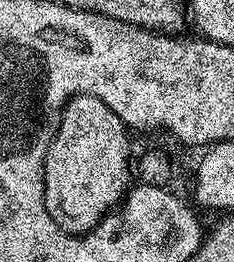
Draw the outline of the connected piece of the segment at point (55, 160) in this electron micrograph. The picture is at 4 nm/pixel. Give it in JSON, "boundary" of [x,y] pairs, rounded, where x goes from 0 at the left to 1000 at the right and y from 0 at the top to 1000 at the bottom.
{"boundary":[[[308,366],[261,424],[244,504],[192,595],[197,809],[256,874],[295,897],[342,897],[397,874],[466,809],[538,752],[560,718],[560,595],[551,611],[556,492],[538,489],[509,435],[402,366]]]}

